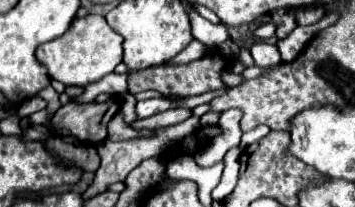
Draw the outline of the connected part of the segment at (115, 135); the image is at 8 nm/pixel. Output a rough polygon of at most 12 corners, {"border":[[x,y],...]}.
{"border":[[117,114],[109,124],[111,140],[133,140],[141,132],[129,128]]}

